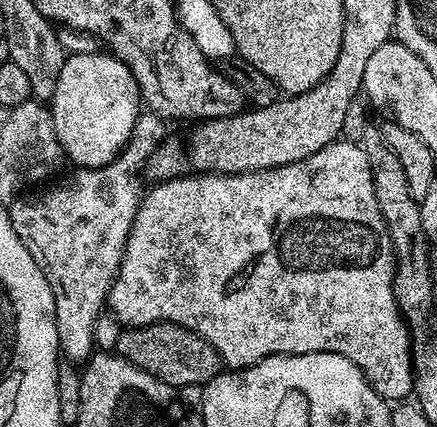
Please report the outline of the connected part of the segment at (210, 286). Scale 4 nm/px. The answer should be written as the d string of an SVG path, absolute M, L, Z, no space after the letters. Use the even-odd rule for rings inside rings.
M337 141L326 145L322 149L318 149L318 153L310 153L310 157L306 157L302 161L294 161L290 165L282 165L281 167L272 167L269 171L243 171L240 175L218 175L215 173L192 174L185 173L178 179L165 179L152 185L152 188L143 192L140 207L136 210L136 216L132 222L132 228L128 234L126 241L126 249L124 256L120 262L120 268L116 274L116 279L112 283L112 288L108 290L108 298L106 300L107 310L112 310L114 318L124 327L145 327L151 323L177 323L179 327L190 329L194 333L198 333L206 341L210 341L210 345L214 345L214 349L218 353L221 364L225 368L240 371L244 367L254 365L258 361L262 361L271 355L301 355L302 353L338 353L342 357L346 357L350 361L354 361L354 365L358 365L358 369L366 378L368 383L373 387L383 399L389 401L404 401L413 394L414 376L412 374L412 340L408 334L408 324L404 322L404 317L400 313L400 306L396 304L396 298L392 292L392 273L394 270L394 260L392 258L392 242L388 236L386 225L382 221L382 213L378 209L378 201L374 197L374 185L372 184L372 174L370 173L370 165L366 161L366 153L361 149L359 142L356 141Z

